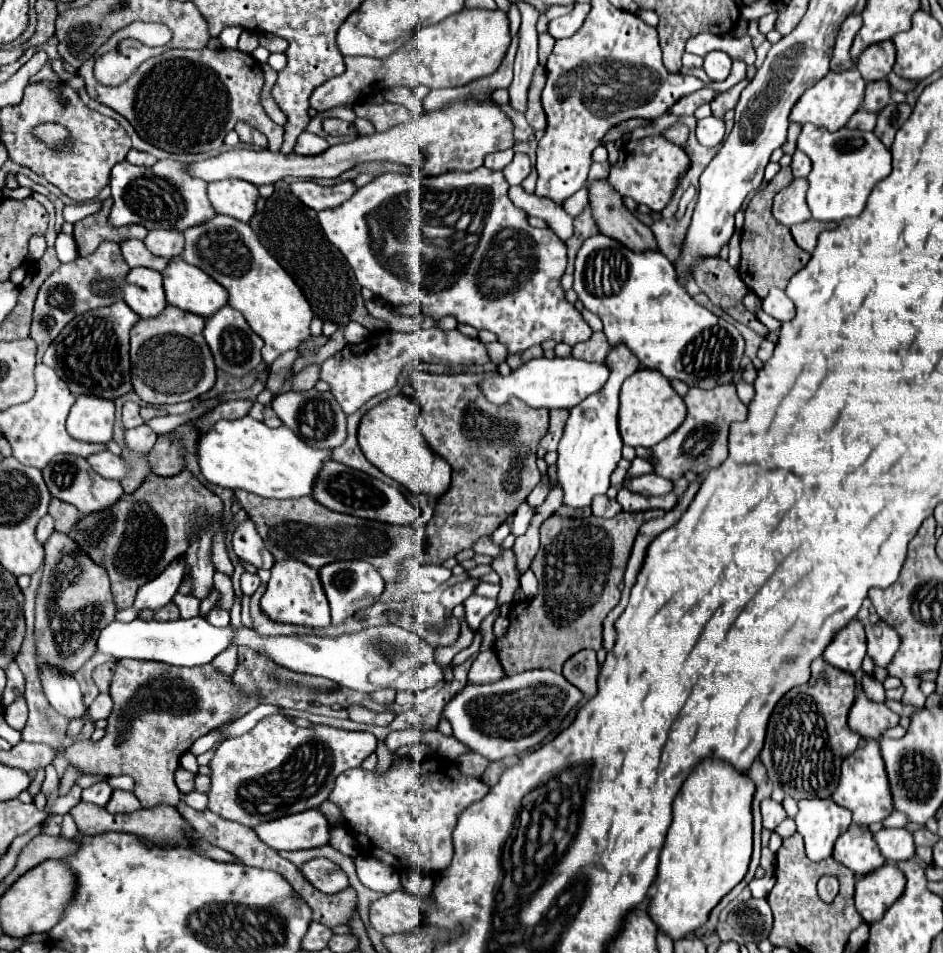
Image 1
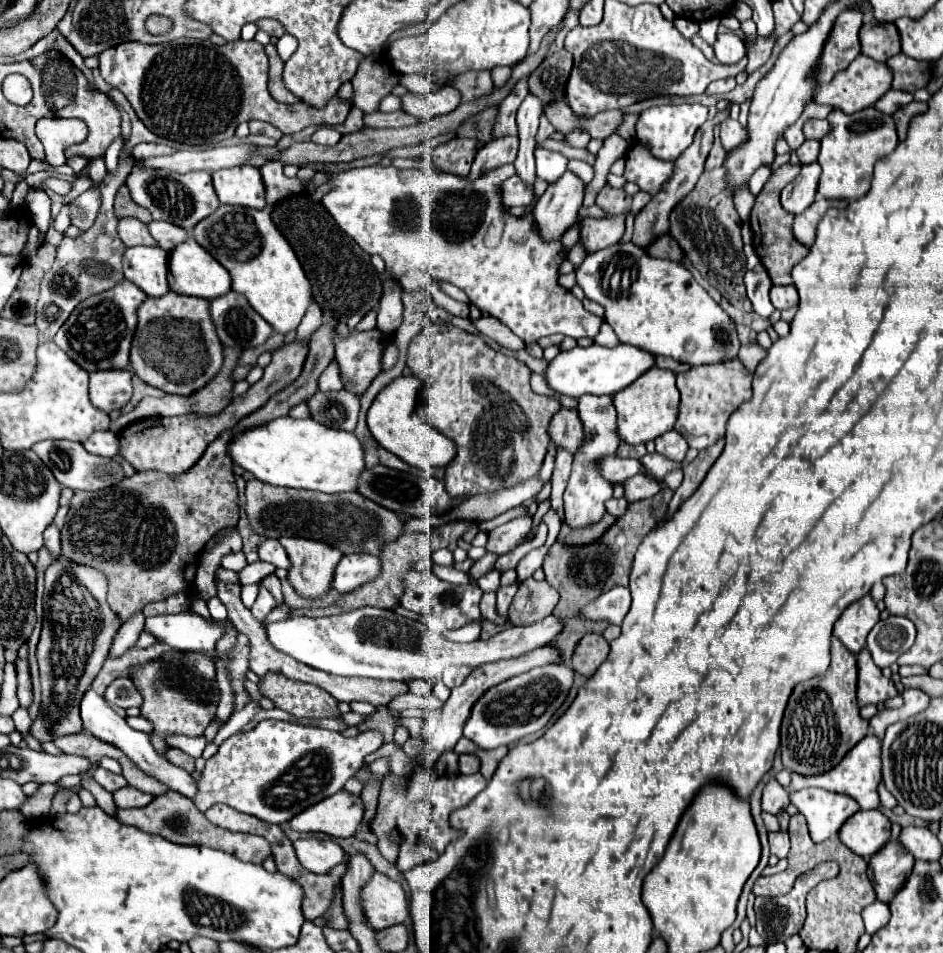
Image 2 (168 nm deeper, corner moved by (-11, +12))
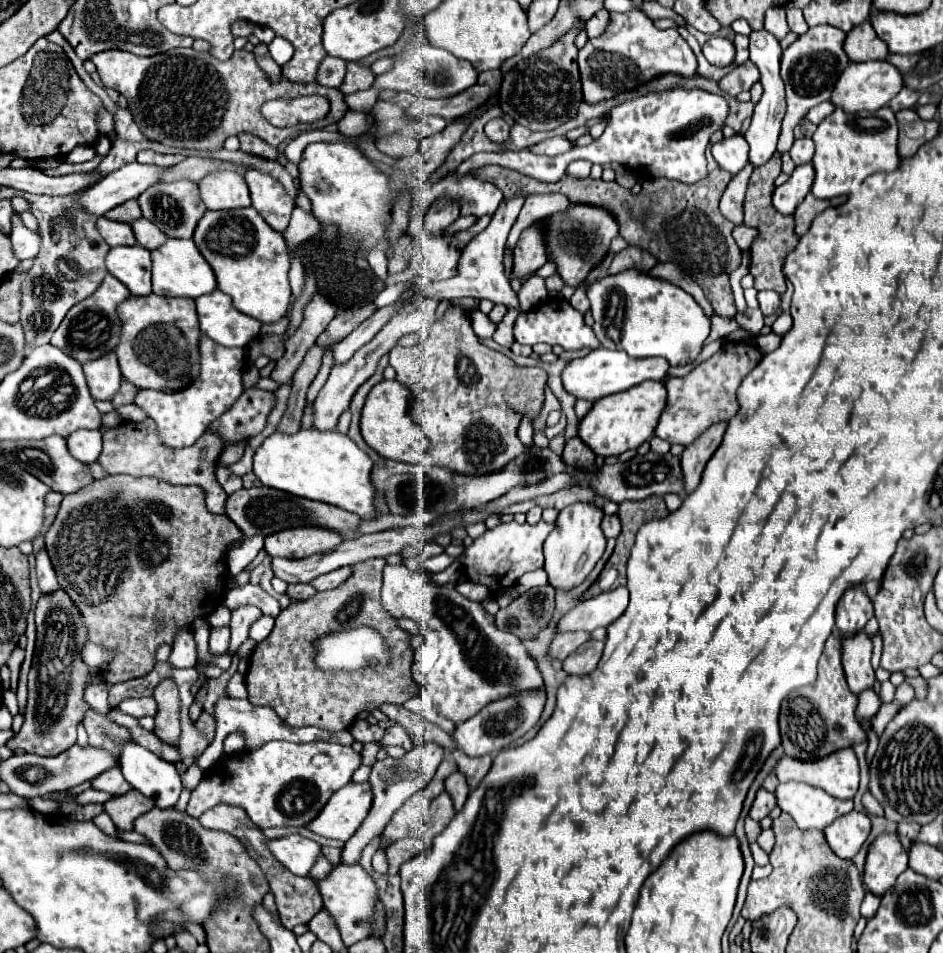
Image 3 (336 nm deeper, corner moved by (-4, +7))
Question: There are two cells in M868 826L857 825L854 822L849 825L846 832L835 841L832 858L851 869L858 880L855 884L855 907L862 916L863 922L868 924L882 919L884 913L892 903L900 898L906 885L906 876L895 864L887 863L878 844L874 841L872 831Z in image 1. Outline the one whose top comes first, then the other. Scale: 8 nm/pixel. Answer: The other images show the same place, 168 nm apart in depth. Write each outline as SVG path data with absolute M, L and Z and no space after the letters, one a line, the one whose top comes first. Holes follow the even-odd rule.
M853 822L835 841L831 855L836 862L851 869L858 879L887 863L868 828Z
M884 863L860 877L855 884L855 907L868 924L882 919L892 903L900 898L906 876L895 864Z

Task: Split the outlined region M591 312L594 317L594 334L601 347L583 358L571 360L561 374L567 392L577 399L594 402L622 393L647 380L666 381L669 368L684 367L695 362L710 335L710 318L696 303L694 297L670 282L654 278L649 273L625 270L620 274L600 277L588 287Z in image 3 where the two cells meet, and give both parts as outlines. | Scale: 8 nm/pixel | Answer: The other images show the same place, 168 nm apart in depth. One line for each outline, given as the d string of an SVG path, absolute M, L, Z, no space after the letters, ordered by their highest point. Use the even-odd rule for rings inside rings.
M625 270L620 274L600 277L588 287L591 312L594 317L594 334L601 347L619 350L635 359L661 357L671 367L684 367L695 362L703 350L704 341L710 335L710 318L696 303L694 297L670 282L654 278L649 273Z
M598 347L583 358L571 360L564 367L561 378L567 392L574 394L577 399L594 402L612 394L622 393L647 380L666 381L669 368L671 368L669 362L661 357L635 359L623 351Z

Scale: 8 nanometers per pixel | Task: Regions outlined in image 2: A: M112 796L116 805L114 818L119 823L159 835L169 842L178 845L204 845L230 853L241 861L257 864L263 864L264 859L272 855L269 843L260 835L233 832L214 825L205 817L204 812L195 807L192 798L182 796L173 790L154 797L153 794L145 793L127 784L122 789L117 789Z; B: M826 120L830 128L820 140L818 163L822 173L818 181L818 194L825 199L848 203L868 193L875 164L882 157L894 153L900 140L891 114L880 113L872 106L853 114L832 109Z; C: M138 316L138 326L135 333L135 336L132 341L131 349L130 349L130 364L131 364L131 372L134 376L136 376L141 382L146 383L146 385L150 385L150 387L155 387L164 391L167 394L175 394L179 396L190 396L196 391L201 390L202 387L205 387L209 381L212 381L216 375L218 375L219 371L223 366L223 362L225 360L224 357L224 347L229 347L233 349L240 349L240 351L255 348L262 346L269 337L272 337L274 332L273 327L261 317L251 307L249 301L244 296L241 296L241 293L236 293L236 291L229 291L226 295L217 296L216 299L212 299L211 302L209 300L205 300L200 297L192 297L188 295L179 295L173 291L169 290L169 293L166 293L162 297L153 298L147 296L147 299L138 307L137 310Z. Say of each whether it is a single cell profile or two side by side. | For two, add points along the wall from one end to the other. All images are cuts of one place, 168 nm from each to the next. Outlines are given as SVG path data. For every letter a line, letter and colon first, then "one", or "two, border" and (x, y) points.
A: two, border (154, 797), (143, 807), (116, 808)
B: one
C: two, border (210, 302), (210, 318), (216, 335), (224, 346)

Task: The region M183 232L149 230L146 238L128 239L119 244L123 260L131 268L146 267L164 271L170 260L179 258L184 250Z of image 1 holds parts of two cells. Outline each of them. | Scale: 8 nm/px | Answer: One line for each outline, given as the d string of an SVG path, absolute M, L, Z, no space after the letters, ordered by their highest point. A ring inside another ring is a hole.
M149 230L146 238L143 239L144 245L157 257L169 260L179 258L184 250L183 232L174 230Z
M128 239L127 241L122 241L119 247L123 255L123 260L125 260L131 268L146 267L161 272L164 271L168 263L170 263L169 259L157 257L151 253L146 245L144 245L143 240Z

